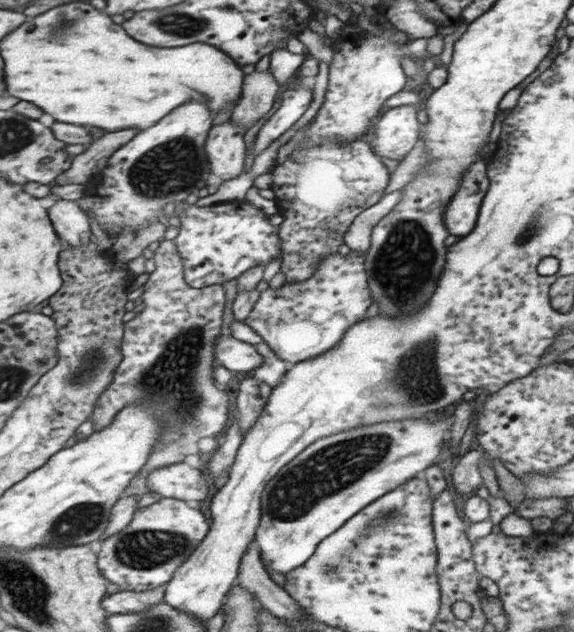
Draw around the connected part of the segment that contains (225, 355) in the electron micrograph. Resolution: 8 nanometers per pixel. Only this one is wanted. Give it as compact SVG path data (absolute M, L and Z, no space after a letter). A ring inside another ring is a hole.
M224 334L217 338L215 356L218 364L236 373L254 370L263 363L263 356L252 345Z

